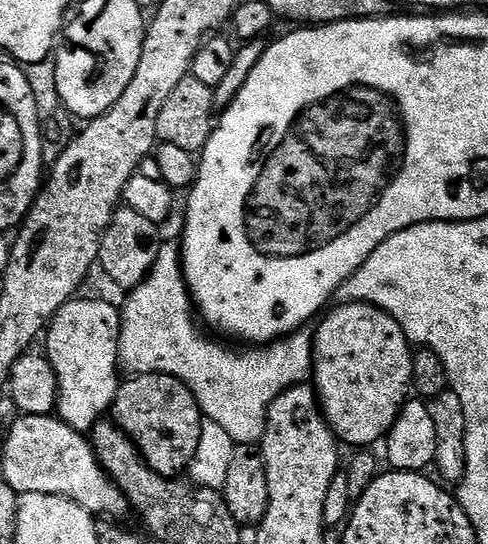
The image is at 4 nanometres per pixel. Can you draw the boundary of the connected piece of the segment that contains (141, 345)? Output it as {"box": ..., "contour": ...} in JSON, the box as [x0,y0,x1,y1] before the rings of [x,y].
{"box":[119,244,313,446],"contour":[[[173,244],[162,245],[159,256],[148,274],[134,290],[128,291],[125,306],[120,307],[121,335],[119,344],[119,362],[130,371],[130,375],[166,374],[175,376],[195,396],[201,405],[201,413],[208,421],[219,424],[219,428],[227,431],[227,436],[237,446],[253,446],[260,443],[265,434],[267,412],[275,400],[287,388],[300,386],[310,381],[313,372],[313,334],[294,332],[278,341],[262,345],[260,348],[237,348],[232,350],[224,341],[212,342],[201,335],[195,317],[195,303],[189,293],[189,285],[185,282],[182,266],[182,255]]]}

